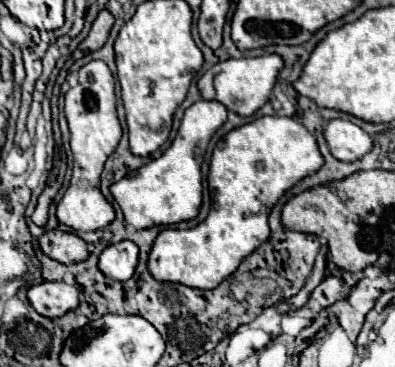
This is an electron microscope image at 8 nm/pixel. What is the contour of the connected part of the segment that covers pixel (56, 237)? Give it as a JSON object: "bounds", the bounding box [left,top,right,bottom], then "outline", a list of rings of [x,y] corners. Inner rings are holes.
{"bounds":[39,229,89,265],"outline":[[[49,229],[39,237],[39,247],[47,257],[65,265],[85,261],[89,257],[85,241],[79,239],[75,233]]]}

